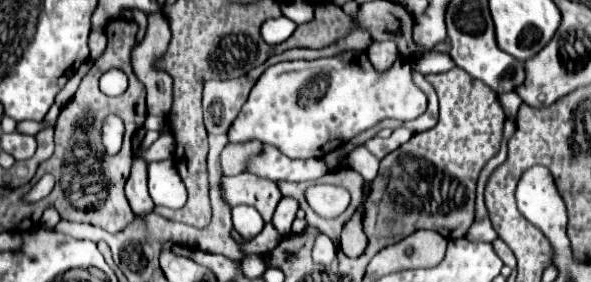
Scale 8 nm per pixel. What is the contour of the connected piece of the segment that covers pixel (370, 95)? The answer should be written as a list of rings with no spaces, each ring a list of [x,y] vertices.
[[[347,52],[345,56],[319,58],[319,60],[295,60],[279,62],[261,74],[253,86],[249,100],[243,104],[237,120],[229,128],[229,142],[259,140],[263,144],[277,146],[289,158],[319,158],[337,146],[347,144],[361,132],[377,126],[385,118],[411,120],[419,118],[427,110],[427,96],[411,80],[411,64],[407,60],[397,60],[387,72],[375,72],[367,60],[365,52]]]

